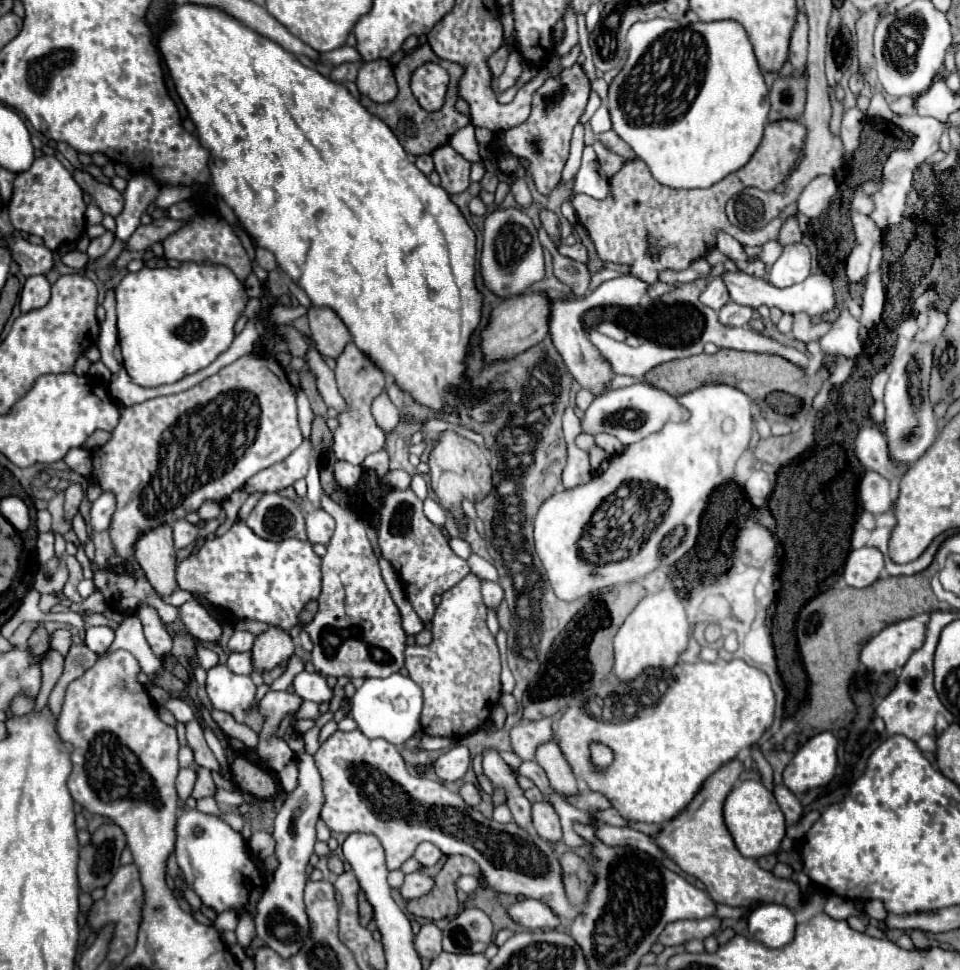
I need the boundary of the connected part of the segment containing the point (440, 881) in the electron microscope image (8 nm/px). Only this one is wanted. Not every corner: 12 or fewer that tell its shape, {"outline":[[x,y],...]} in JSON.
{"outline":[[447,857],[435,887],[409,901],[407,911],[427,921],[453,919],[459,909],[455,881],[481,879],[477,863]]}

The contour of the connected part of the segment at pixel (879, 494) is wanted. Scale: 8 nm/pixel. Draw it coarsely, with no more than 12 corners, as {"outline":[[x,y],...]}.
{"outline":[[875,471],[861,481],[861,503],[873,515],[893,503],[889,481]]}

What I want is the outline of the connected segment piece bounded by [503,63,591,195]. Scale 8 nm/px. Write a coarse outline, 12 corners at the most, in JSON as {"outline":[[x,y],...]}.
{"outline":[[579,63],[533,93],[503,133],[541,195],[561,181],[591,83]]}

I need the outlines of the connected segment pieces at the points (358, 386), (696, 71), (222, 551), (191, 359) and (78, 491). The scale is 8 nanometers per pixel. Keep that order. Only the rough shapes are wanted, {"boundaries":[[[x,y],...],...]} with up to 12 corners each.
{"boundaries":[[[353,343],[335,377],[347,411],[333,453],[361,465],[385,445],[371,415],[385,375]],[[737,21],[629,29],[613,131],[667,187],[739,171],[767,87]],[[245,523],[177,565],[181,589],[289,631],[321,595],[309,541]],[[143,267],[115,289],[123,365],[205,369],[249,297],[229,267]],[[81,485],[65,491],[65,521],[77,515],[83,499]]]}

